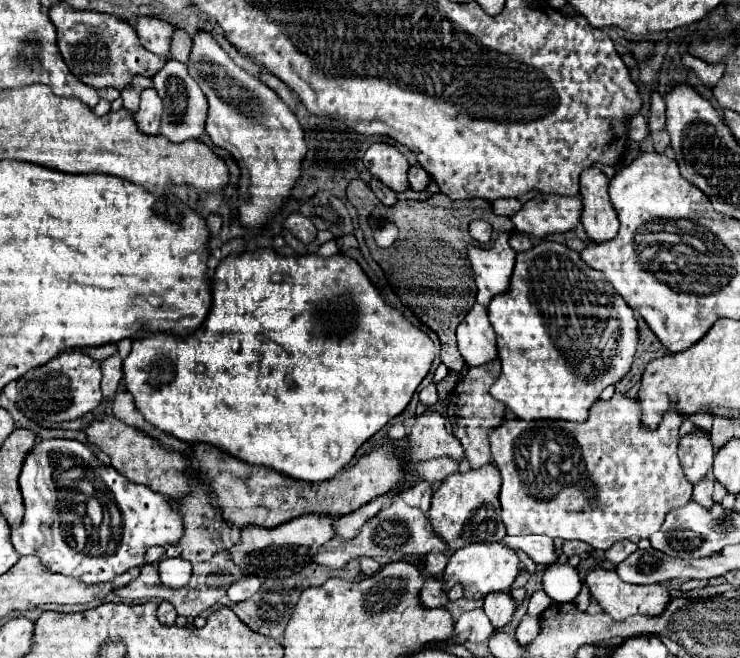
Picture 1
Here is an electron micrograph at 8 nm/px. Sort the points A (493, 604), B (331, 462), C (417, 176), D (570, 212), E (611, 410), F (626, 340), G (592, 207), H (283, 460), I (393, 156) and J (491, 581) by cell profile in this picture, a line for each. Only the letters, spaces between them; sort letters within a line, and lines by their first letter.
A
B H
C
D
E
F
G
I
J

